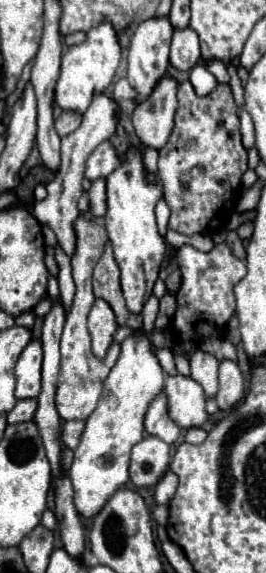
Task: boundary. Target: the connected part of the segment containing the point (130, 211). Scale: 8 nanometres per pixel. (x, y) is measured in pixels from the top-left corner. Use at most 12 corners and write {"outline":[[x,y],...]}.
{"outline":[[130,147],[106,177],[108,239],[128,311],[152,295],[166,241],[160,181]]}

